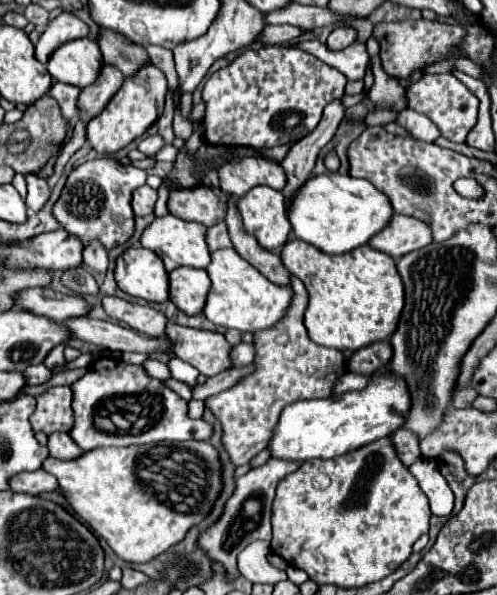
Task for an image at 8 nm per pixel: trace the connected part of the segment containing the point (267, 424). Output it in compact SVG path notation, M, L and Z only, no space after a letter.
M290 277L294 299L288 315L274 327L254 333L254 373L242 377L238 385L208 397L204 403L222 425L222 445L234 467L246 465L268 445L268 437L282 409L298 399L324 399L334 391L334 383L346 373L346 357L342 351L320 347L310 341L304 327L304 311L308 293L298 277Z

